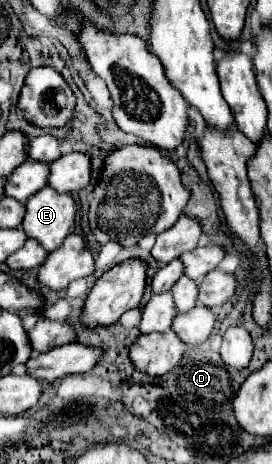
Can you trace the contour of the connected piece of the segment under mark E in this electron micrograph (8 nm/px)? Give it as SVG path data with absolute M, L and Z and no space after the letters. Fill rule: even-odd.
M46 186L26 200L26 218L22 228L28 238L38 240L48 252L52 252L70 234L74 220L76 202L72 194L60 194Z

